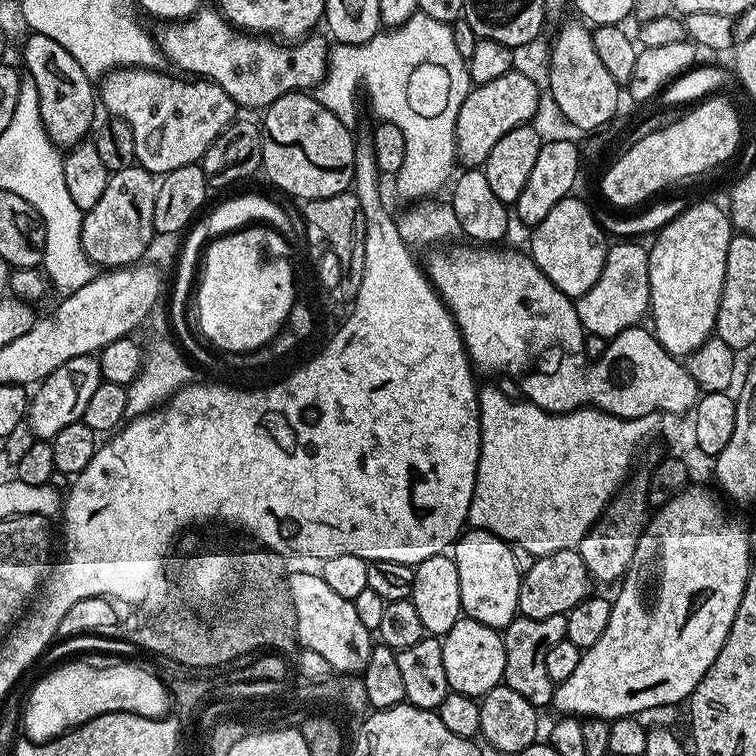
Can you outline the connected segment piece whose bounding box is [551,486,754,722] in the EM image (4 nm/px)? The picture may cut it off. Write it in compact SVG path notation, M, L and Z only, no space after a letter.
M685 487L683 492L678 492L674 499L659 505L649 515L648 525L642 530L642 538L638 538L634 558L630 562L624 579L619 581L618 587L615 589L617 592L612 600L610 623L606 625L602 638L598 638L598 642L594 642L594 646L583 649L574 674L570 674L570 678L566 678L566 682L555 685L551 707L557 708L560 711L558 713L565 717L595 718L611 722L620 720L623 716L636 718L641 715L639 712L648 712L651 708L664 708L667 704L678 703L679 700L687 701L691 697L692 691L698 686L700 679L706 674L706 670L710 670L714 658L718 658L718 650L722 650L722 646L726 642L726 634L730 634L730 626L738 614L738 602L742 602L742 594L748 581L748 568L754 563L754 556L752 556L752 544L748 541L747 526L742 521L735 520L734 517L724 513L723 506L716 501L717 493L715 491L712 493L707 492L704 488L692 487Z

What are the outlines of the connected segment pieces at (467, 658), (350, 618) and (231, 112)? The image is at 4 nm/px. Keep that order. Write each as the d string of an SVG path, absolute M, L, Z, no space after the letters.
M461 618L442 638L442 662L446 665L446 682L451 691L483 698L504 679L506 650L503 635L482 622Z
M293 571L288 577L288 589L294 602L297 641L304 648L322 654L322 658L330 662L333 673L363 674L366 662L370 662L374 636L366 630L366 626L362 626L352 602L334 594L334 590L330 590L315 571Z
M115 68L113 72L107 72L98 84L98 100L103 111L105 108L108 116L116 116L128 123L130 134L134 134L136 164L153 174L165 174L200 162L207 148L238 116L235 102L226 90L222 90L222 86L203 78L167 76L160 71L156 68Z

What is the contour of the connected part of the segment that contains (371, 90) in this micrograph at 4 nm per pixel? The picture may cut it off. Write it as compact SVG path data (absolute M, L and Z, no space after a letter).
M418 10L389 34L377 34L365 44L333 43L326 74L314 89L317 102L335 112L345 124L355 125L356 91L360 84L377 116L375 119L398 126L406 141L402 170L394 176L397 194L408 200L404 202L423 202L435 197L436 191L449 183L452 167L458 164L458 110L462 110L462 102L466 102L470 91L468 65L454 46L452 25L438 22L438 18L430 18Z

